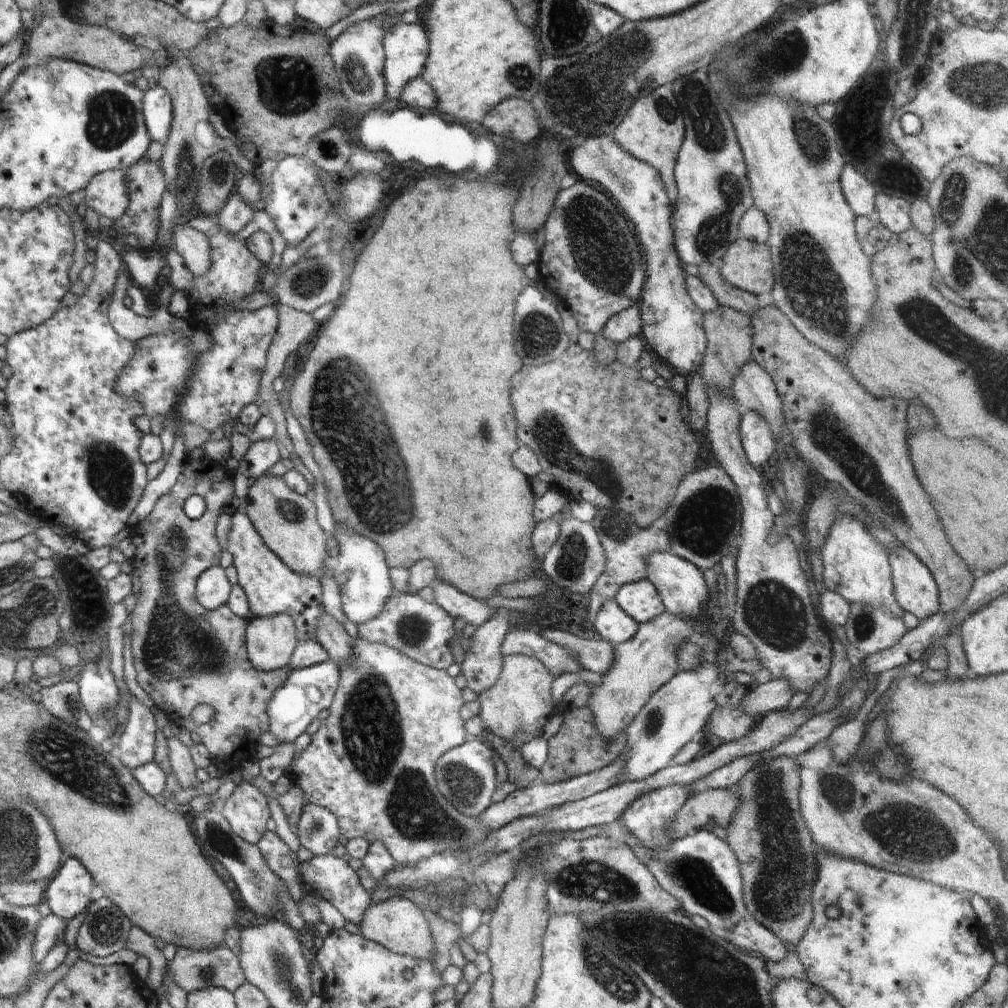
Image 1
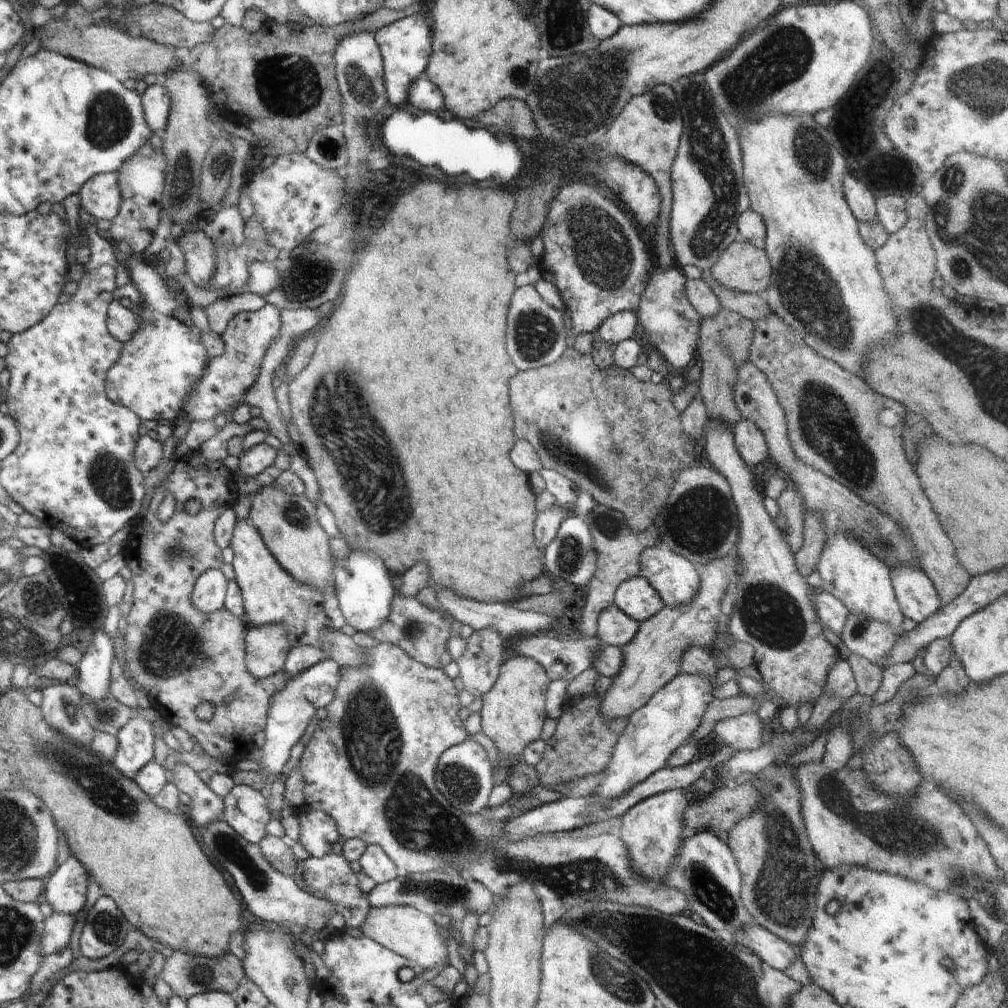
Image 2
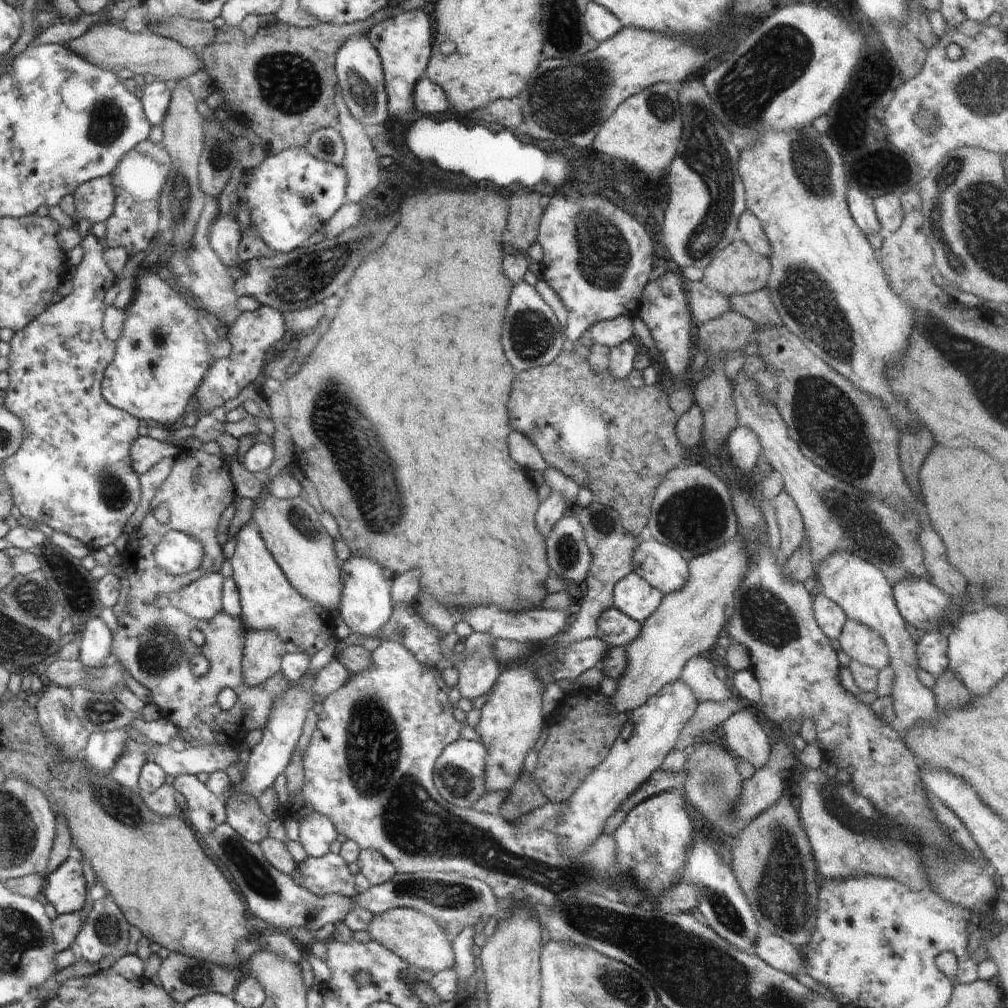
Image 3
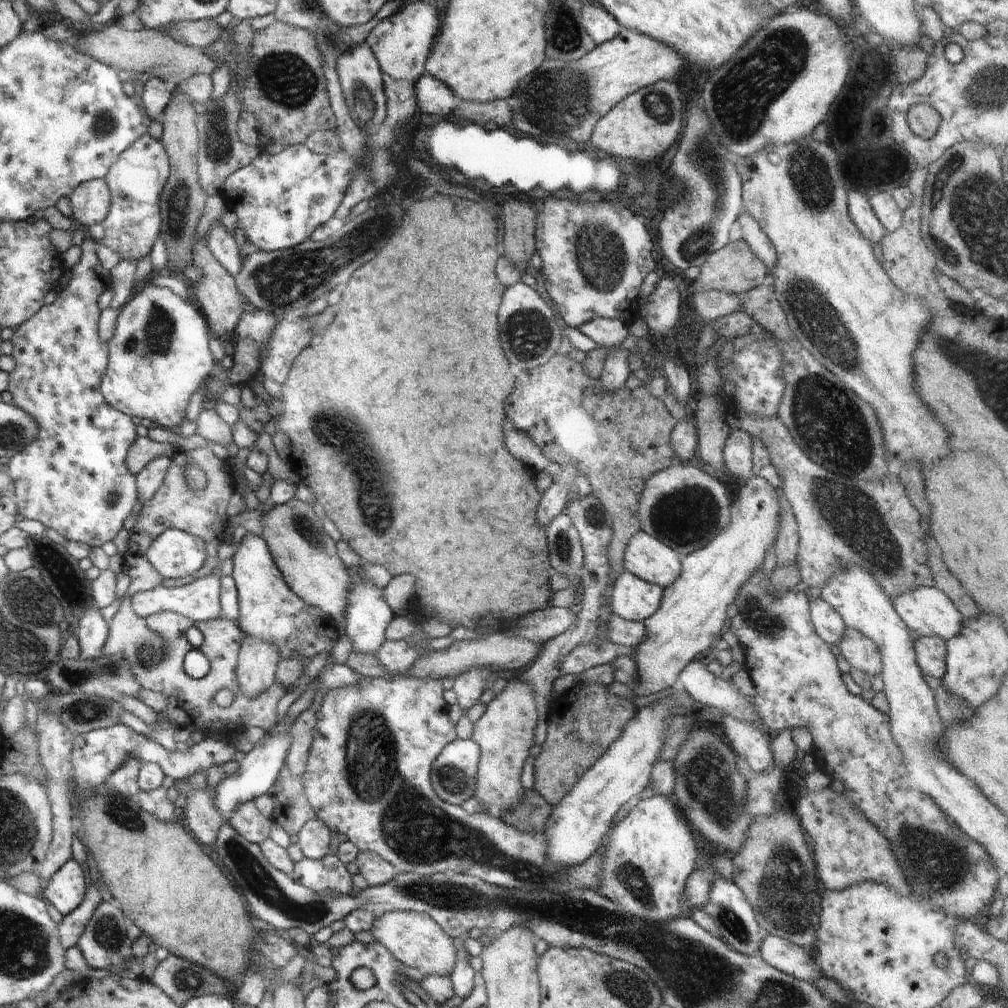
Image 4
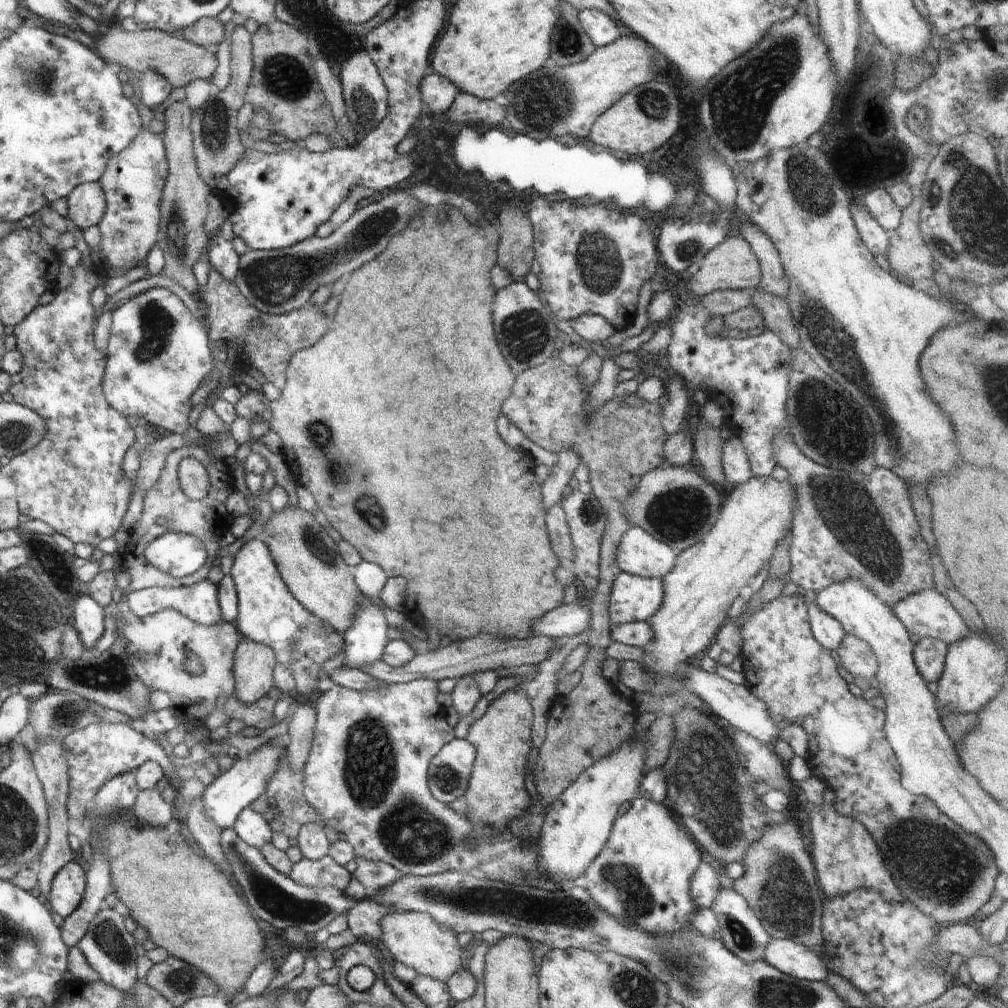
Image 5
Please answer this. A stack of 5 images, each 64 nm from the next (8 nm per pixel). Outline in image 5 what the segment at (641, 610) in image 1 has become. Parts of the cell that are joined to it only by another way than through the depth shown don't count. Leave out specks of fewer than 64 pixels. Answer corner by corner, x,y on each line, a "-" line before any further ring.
622,571
613,582
608,614
612,625
647,621
660,608
663,581

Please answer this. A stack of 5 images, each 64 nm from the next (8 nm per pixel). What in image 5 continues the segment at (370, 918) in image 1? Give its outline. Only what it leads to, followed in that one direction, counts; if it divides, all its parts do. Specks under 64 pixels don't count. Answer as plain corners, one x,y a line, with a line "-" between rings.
392,911
381,922
381,940
392,954
393,962
402,962
418,972
439,981
447,980
458,970
465,951
458,945
457,937
450,930
441,930
438,923
426,913
418,911

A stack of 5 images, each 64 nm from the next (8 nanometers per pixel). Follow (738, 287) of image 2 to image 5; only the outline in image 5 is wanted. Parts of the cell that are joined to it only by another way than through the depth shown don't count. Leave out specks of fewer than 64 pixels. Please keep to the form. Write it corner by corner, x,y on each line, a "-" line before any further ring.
728,238
722,244
714,247
700,262
698,272
691,276
690,290
697,298
700,298
709,292
726,289
755,290
760,283
761,268
746,239

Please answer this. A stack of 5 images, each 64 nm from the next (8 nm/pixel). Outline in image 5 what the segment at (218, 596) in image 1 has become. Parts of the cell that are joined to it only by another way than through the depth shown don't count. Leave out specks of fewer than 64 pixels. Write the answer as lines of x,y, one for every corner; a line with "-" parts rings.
208,579
196,581
194,586
184,586
184,588
161,588
153,587
150,590
140,590
140,592
130,592
127,596
127,603
130,610
139,617
151,615
156,610
162,608
178,610
186,618
194,620
201,625
215,625
223,620
220,605
218,602
218,587

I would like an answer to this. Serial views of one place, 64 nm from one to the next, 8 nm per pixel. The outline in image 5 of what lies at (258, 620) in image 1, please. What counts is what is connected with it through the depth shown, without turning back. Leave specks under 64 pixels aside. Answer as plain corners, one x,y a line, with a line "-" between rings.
242,638
235,650
233,664
235,695
239,700
249,705
265,697
270,692
270,689
275,686
273,672
276,665
277,660
274,651
270,650
269,646

